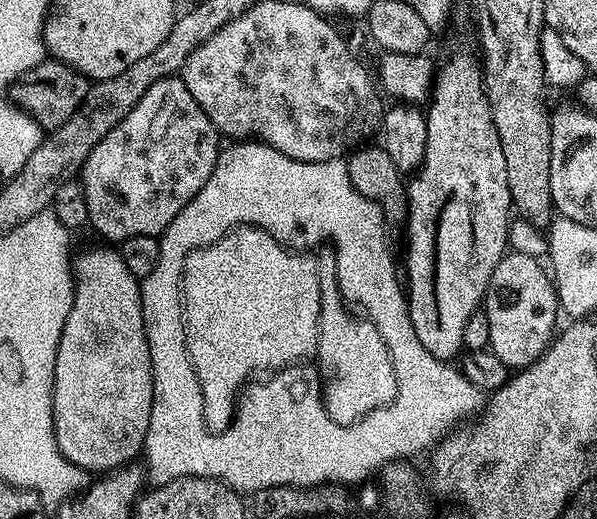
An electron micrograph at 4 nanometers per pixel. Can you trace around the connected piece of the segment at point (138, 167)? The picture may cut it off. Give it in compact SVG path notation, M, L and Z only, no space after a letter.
M179 75L154 82L154 86L138 98L138 106L134 106L134 110L130 110L130 114L126 114L126 118L122 118L122 122L118 122L118 126L114 126L98 146L94 146L78 173L86 194L90 228L105 236L108 242L134 238L134 234L150 234L159 238L166 226L174 222L178 210L182 210L182 206L186 206L202 186L206 186L206 178L210 178L222 151L219 139L218 129L212 125L202 106L194 102L194 94L186 90Z

